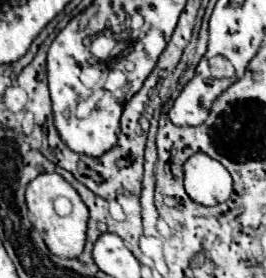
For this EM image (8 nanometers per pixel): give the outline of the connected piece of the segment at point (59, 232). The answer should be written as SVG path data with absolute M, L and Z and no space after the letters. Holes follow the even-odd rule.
M39 174L35 180L29 182L25 192L25 201L33 226L37 228L37 232L43 236L47 248L59 256L59 258L77 258L83 252L85 246L85 224L89 220L89 210L83 204L83 200L79 198L79 194L75 192L75 188L61 178L59 174ZM57 198L66 198L73 204L73 212L66 216L57 214L53 210L53 200Z

